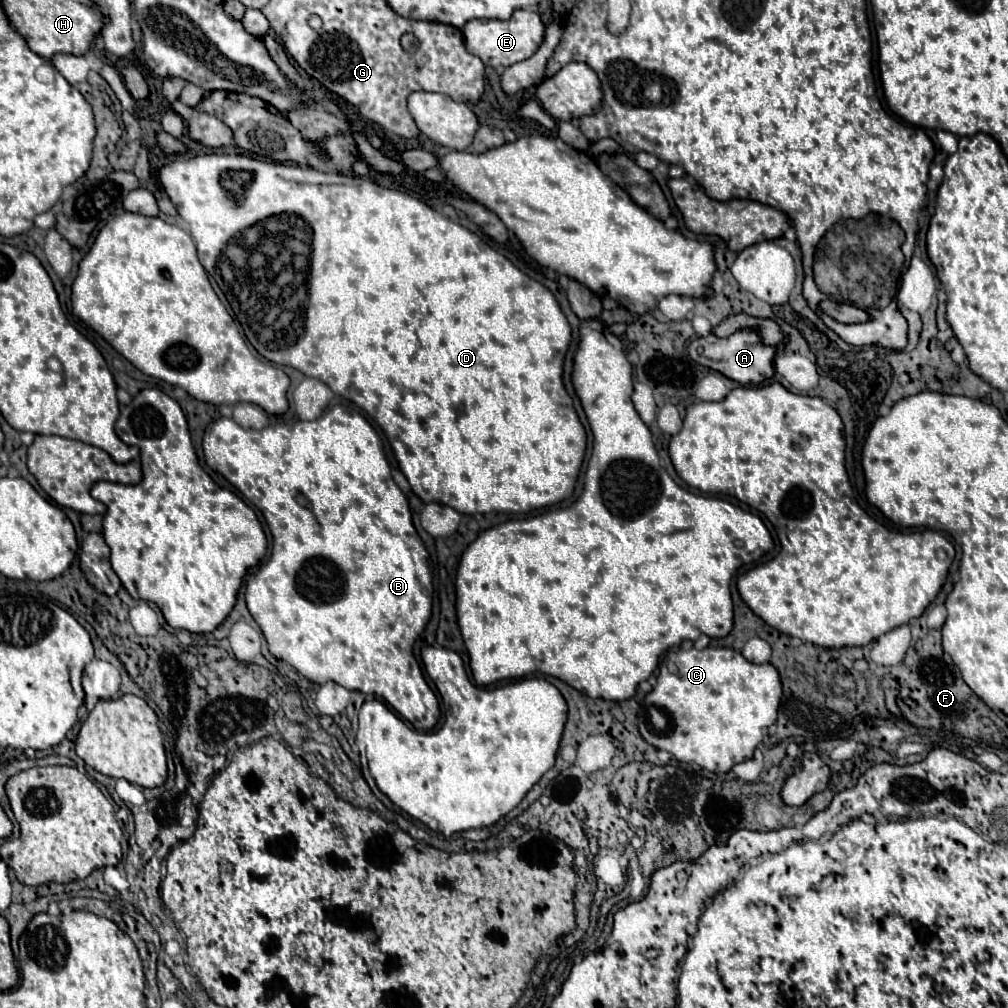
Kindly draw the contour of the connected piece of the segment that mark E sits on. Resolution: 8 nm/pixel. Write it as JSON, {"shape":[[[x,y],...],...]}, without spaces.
{"shape":[[[517,9],[517,13],[513,13],[513,17],[509,21],[497,21],[497,19],[467,21],[463,25],[461,33],[463,33],[465,49],[469,49],[469,53],[481,57],[481,61],[485,65],[489,65],[489,67],[509,67],[509,65],[519,63],[519,61],[523,61],[523,59],[527,59],[535,53],[535,49],[543,41],[545,27],[541,23],[541,17],[535,11]]]}

